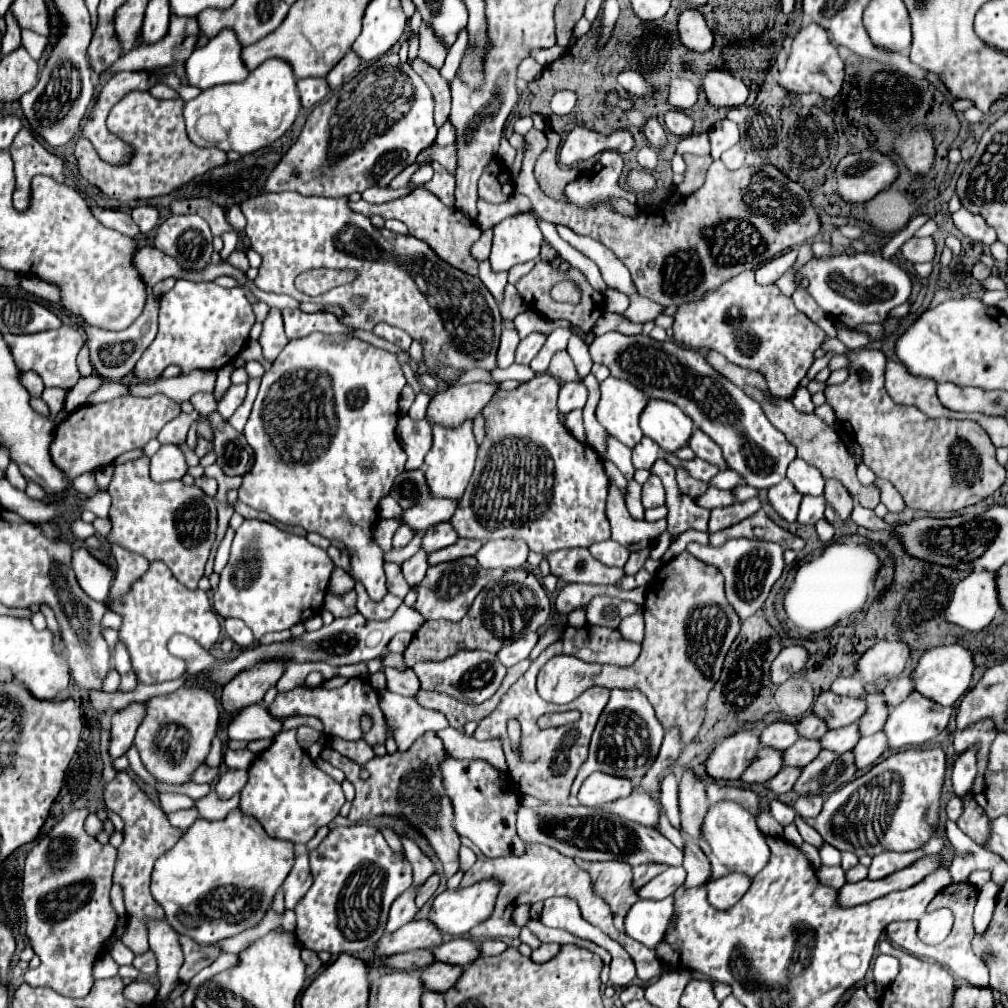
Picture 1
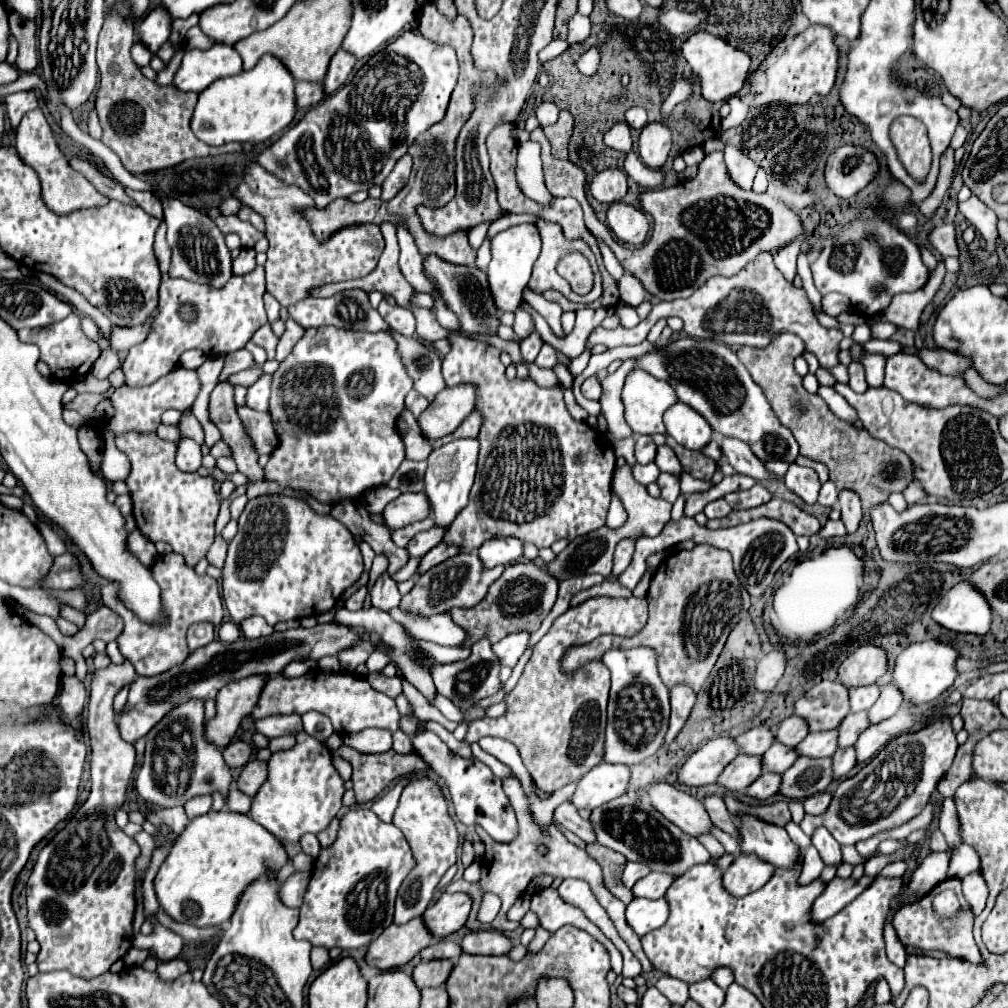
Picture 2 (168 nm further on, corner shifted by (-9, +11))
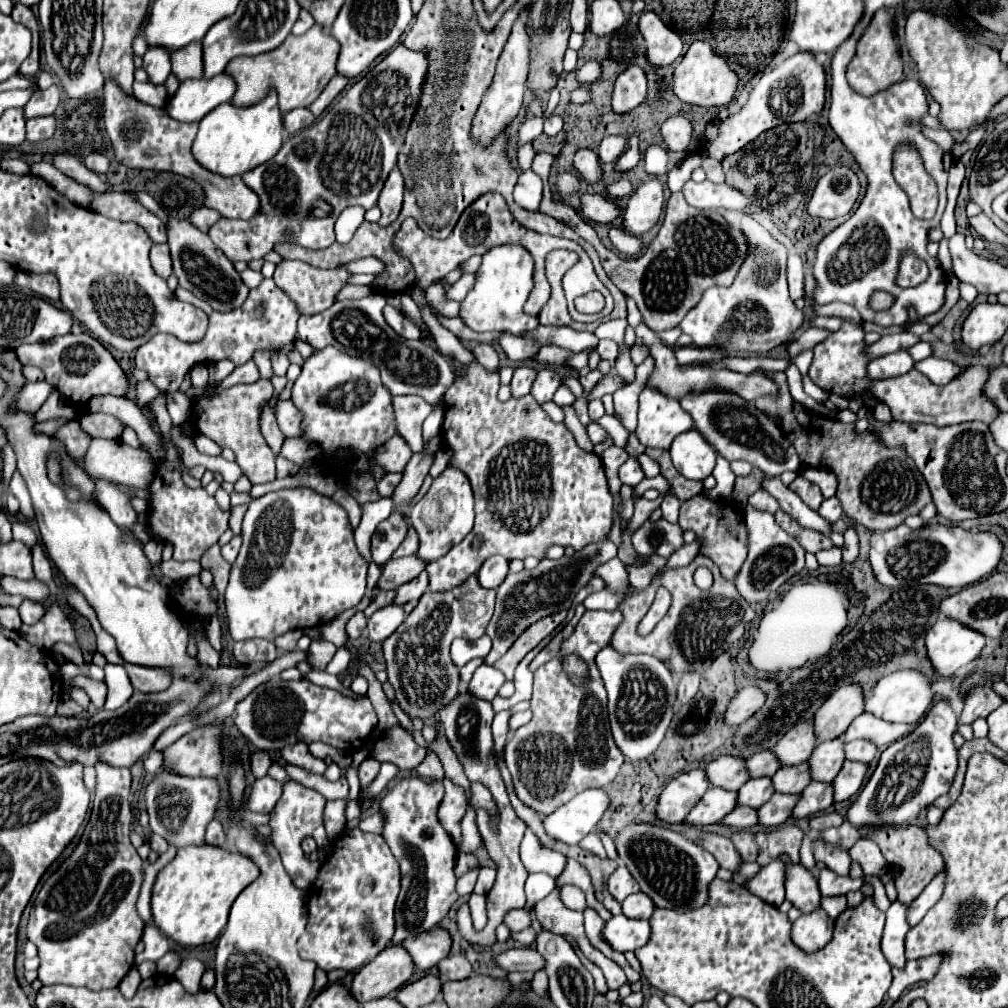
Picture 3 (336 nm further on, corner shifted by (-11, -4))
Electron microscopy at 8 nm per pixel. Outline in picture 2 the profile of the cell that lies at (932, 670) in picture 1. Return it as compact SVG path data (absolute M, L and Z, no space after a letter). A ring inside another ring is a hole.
M925 640L925 642L911 644L899 654L895 662L893 682L899 686L905 700L911 700L917 704L931 702L939 698L941 694L945 694L955 684L959 676L957 660L959 660L959 650L953 644L941 644L937 640Z

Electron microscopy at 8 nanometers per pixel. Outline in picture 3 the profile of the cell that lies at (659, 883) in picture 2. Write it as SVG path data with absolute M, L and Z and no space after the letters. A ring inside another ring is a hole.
M641 891L629 895L629 897L621 903L621 907L623 907L623 915L629 917L629 919L649 919L651 913L655 911L653 901L647 899L647 895L641 893Z

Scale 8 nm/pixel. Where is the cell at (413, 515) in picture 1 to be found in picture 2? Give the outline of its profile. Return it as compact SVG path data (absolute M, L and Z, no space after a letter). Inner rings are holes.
M425 492L401 494L397 500L389 502L387 508L383 510L385 524L391 530L413 524L427 516L429 516L429 500L425 500Z

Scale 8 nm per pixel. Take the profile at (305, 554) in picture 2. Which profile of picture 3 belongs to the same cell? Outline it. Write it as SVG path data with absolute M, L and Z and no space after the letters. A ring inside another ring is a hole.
M307 487L281 489L257 497L249 503L243 519L243 545L237 561L233 563L229 585L225 591L227 627L233 641L243 639L267 639L291 631L323 625L335 619L345 609L355 607L367 589L367 567L369 563L361 557L353 541L353 529L347 511L331 497L319 495Z

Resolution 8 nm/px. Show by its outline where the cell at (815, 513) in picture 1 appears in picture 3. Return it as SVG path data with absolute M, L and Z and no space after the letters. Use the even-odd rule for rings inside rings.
M837 497L825 499L825 501L821 503L821 507L819 507L819 515L825 517L827 521L831 521L831 523L835 523L837 519L841 519L843 511L841 511L841 503L839 503L839 499L837 499Z

